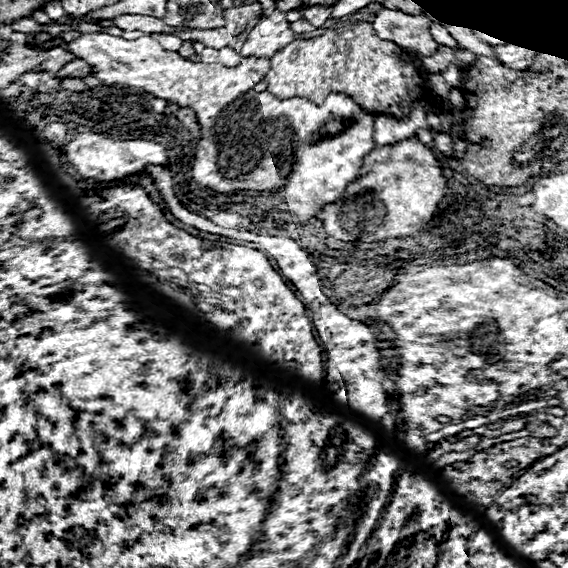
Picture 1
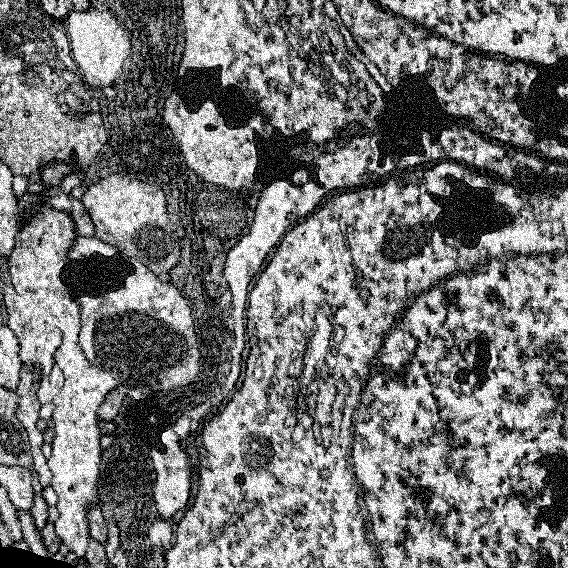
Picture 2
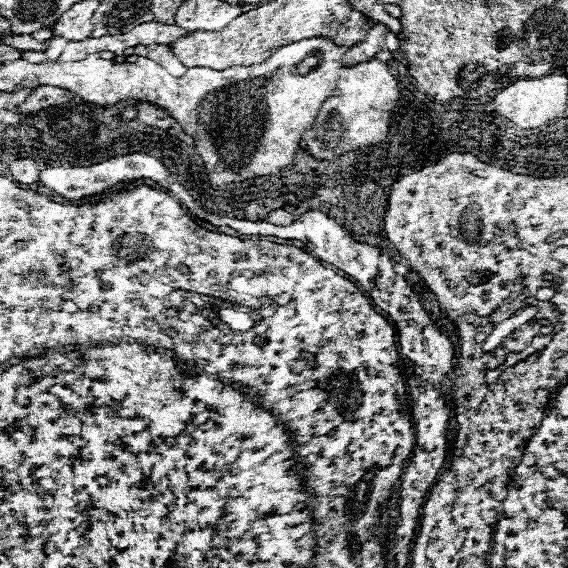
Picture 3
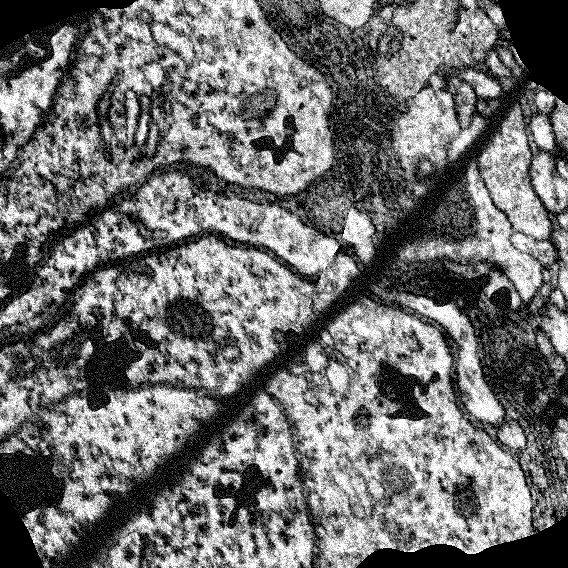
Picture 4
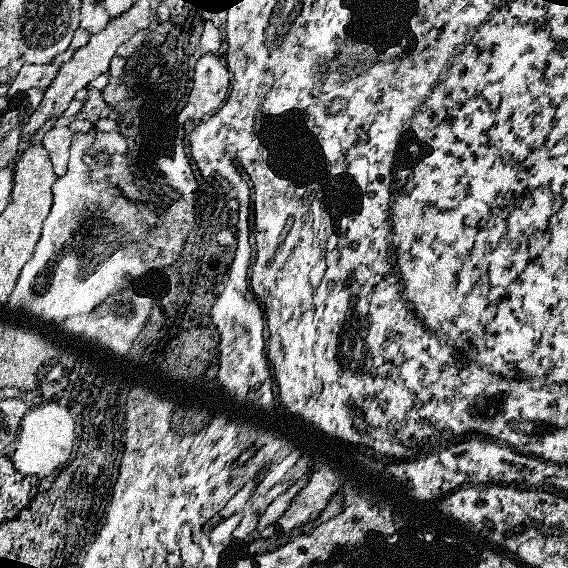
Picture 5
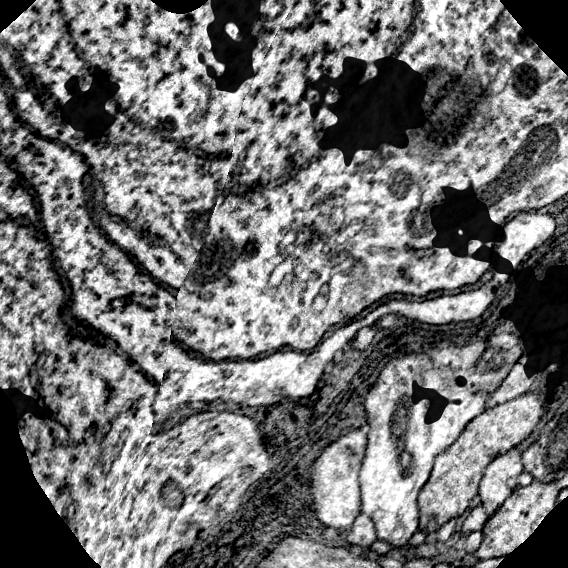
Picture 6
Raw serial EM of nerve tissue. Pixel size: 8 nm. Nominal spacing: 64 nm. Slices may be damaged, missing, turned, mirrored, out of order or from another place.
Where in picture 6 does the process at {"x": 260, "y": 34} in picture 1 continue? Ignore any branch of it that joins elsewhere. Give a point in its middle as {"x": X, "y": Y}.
{"x": 501, "y": 475}

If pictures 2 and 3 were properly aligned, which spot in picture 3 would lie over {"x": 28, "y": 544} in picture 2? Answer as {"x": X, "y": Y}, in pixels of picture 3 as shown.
{"x": 8, "y": 35}

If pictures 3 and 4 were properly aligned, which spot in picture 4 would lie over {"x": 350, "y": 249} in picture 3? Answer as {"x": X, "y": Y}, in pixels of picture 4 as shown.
{"x": 295, "y": 238}

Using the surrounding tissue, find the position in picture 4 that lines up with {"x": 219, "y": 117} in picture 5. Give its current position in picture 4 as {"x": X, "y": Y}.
{"x": 451, "y": 378}

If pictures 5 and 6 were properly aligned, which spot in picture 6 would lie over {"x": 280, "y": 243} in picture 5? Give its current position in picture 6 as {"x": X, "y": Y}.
{"x": 318, "y": 300}

